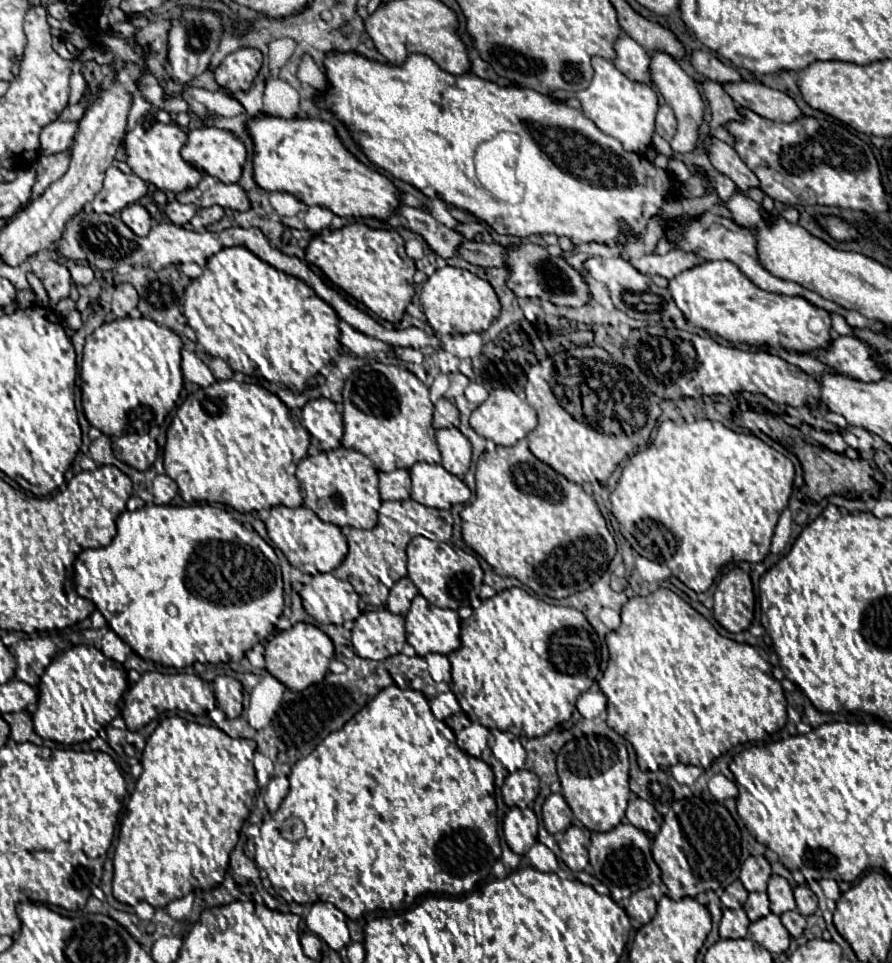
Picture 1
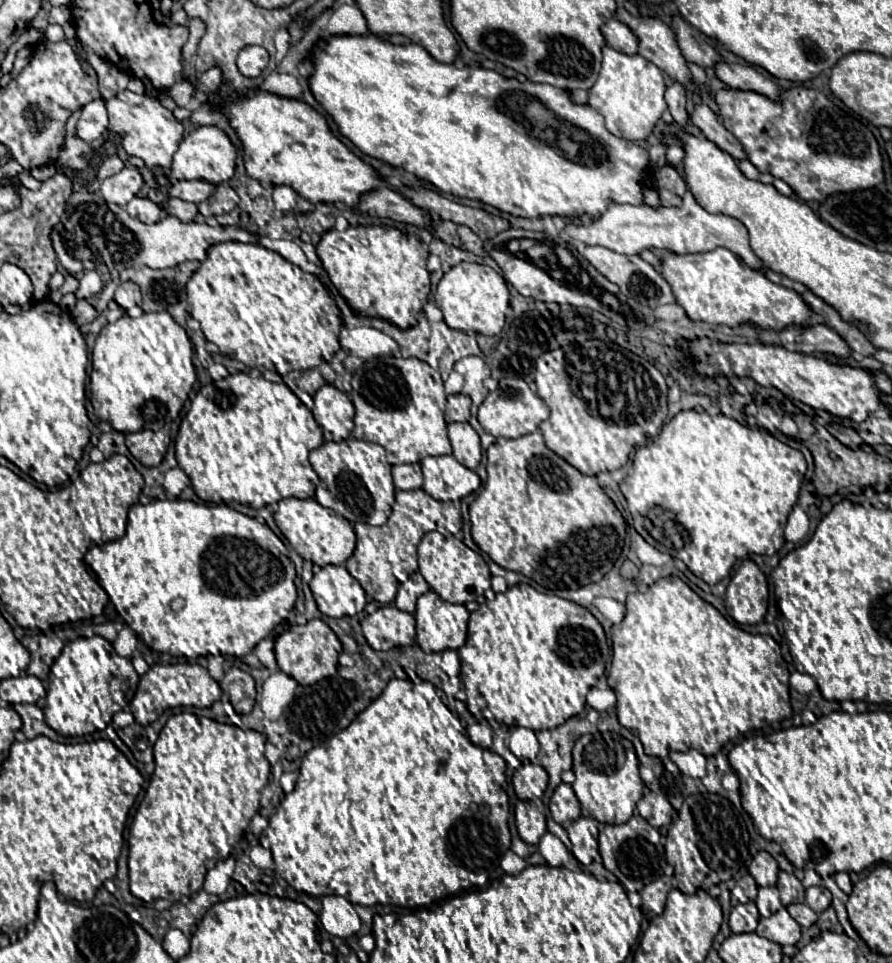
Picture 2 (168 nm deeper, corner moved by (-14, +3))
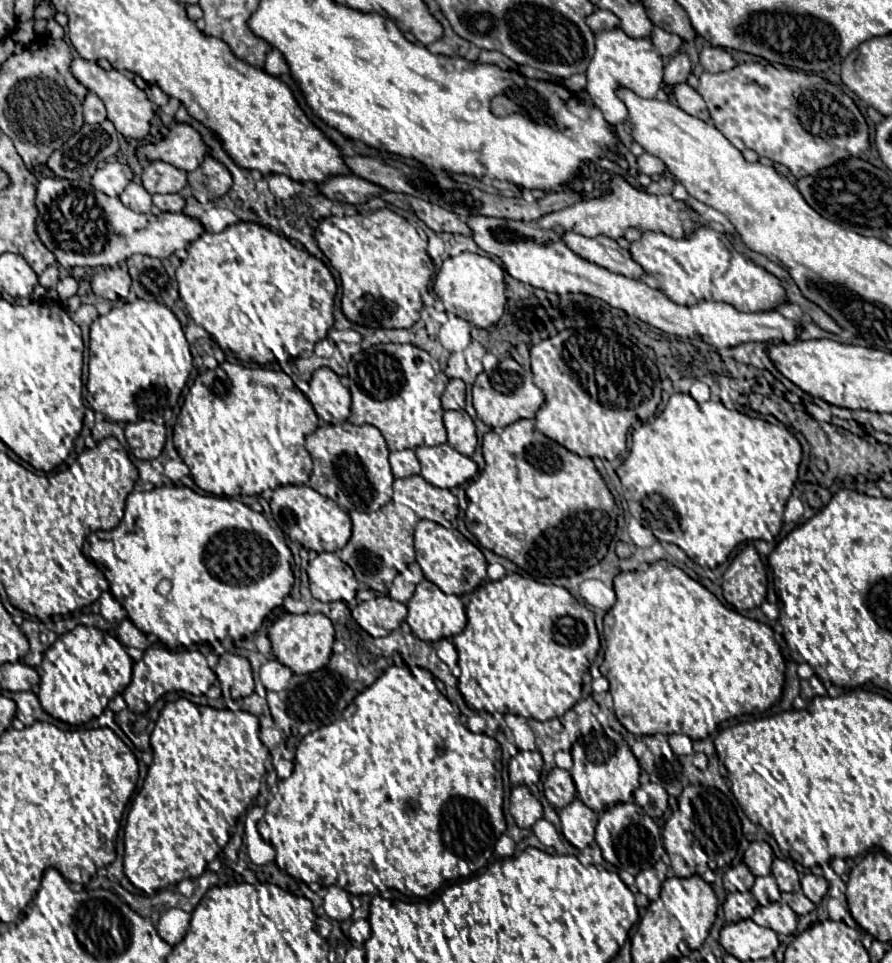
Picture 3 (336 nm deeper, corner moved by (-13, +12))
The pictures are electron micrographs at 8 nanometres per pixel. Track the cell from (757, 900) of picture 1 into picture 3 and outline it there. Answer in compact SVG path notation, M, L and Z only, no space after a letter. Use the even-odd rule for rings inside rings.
M761 876L761 878L755 878L755 884L751 888L753 896L757 896L757 902L767 906L769 902L775 902L781 898L781 892L777 888L777 882L773 876Z

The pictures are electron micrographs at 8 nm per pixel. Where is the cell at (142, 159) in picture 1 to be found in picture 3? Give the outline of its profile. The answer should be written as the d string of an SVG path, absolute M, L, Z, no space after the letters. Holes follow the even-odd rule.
M75 58L71 64L71 72L73 76L93 94L97 94L105 108L107 108L107 120L113 122L113 126L117 128L119 134L123 134L125 138L143 142L149 136L149 128L151 128L151 120L155 118L155 106L153 102L147 98L147 94L135 86L135 82L131 78L127 78L125 74L121 74L119 70L101 70L95 62L87 62L81 58Z

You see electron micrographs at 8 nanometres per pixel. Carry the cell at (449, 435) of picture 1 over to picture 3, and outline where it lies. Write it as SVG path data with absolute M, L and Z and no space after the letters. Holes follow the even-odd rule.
M447 410L443 414L443 422L447 428L447 442L457 448L457 452L465 452L465 456L473 456L477 446L475 424L465 410Z

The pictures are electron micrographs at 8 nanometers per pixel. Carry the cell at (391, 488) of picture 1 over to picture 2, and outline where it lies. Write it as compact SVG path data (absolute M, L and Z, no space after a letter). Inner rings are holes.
M418 463L392 465L392 477L394 477L394 487L398 491L410 491L422 487L422 469Z

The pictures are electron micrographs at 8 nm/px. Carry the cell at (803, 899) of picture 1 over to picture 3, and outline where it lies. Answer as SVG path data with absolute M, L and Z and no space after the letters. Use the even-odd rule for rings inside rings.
M805 874L801 880L801 886L803 886L803 894L815 904L819 904L823 900L823 896L827 894L827 888L829 888L829 884L823 876L813 876L813 874Z

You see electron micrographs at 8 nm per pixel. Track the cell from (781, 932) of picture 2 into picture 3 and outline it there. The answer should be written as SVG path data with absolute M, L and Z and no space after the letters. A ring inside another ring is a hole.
M783 902L757 906L751 920L759 926L771 928L777 934L793 934L797 930L797 914Z

